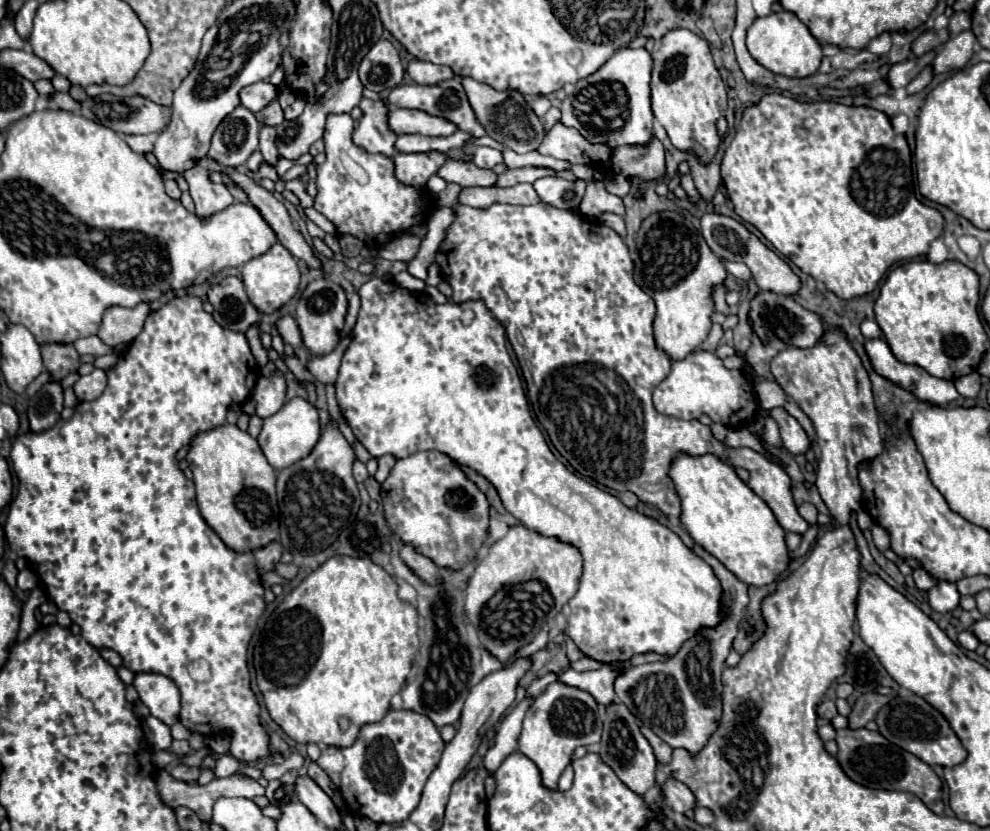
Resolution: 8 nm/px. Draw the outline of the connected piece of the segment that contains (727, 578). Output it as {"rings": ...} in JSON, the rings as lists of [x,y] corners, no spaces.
{"rings":[[[692,546],[694,554],[704,558],[722,586],[722,612],[726,618],[714,628],[700,628],[692,638],[688,638],[676,656],[666,662],[648,662],[630,668],[626,674],[618,676],[614,682],[618,700],[628,706],[628,710],[654,734],[658,734],[672,748],[686,748],[696,754],[718,728],[718,718],[722,714],[722,670],[724,660],[732,648],[732,640],[738,634],[738,624],[748,606],[748,586],[738,580],[722,562],[708,554],[702,546]]]}

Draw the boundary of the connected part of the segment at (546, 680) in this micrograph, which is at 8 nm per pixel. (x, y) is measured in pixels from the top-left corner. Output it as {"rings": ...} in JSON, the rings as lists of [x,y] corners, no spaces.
{"rings":[[[548,672],[546,676],[536,678],[536,680],[526,688],[526,698],[534,698],[534,696],[542,694],[542,692],[546,690],[546,686],[548,686],[550,682],[554,682],[554,680],[558,680],[558,674],[556,674],[556,672]]]}

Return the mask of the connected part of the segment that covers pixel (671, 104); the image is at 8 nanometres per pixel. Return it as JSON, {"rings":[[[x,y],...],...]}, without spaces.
{"rings":[[[672,30],[660,40],[652,58],[652,112],[656,120],[666,128],[674,148],[710,164],[720,144],[716,120],[726,110],[726,86],[714,66],[708,42],[690,30]]]}

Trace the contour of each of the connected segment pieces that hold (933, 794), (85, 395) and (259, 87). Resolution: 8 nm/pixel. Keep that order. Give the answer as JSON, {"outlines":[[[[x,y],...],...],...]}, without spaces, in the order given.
{"outlines":[[[[866,728],[860,730],[838,730],[836,734],[836,744],[840,748],[838,752],[838,762],[842,766],[842,770],[858,784],[868,786],[868,788],[884,788],[884,790],[906,790],[916,794],[926,806],[930,806],[930,802],[940,798],[940,790],[942,790],[942,782],[936,776],[936,772],[922,762],[920,758],[916,758],[914,754],[894,746],[892,742],[888,742],[880,732],[872,732]]],[[[94,370],[92,374],[82,376],[76,384],[74,384],[74,392],[78,396],[78,400],[96,400],[106,388],[106,372],[104,370]]],[[[256,82],[240,90],[240,106],[252,112],[262,110],[272,98],[276,98],[276,88],[270,82]]]]}

